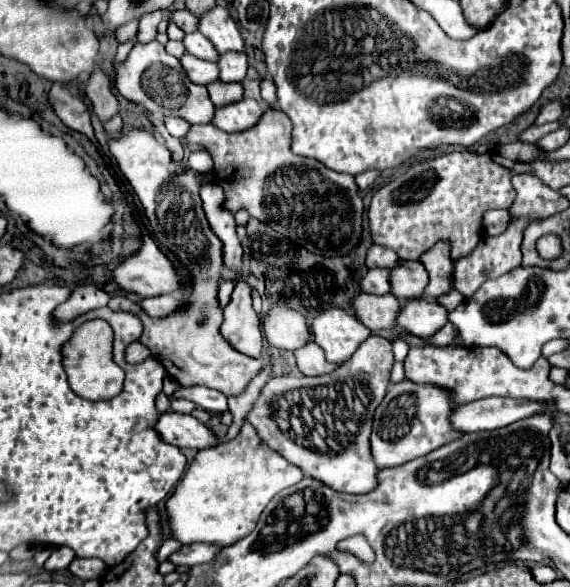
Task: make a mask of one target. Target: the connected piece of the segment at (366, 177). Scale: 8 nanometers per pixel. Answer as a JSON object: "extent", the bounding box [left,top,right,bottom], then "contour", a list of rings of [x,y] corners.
{"extent":[356,170,380,190],"contour":[[[368,170],[368,172],[362,172],[356,176],[356,184],[360,190],[366,190],[374,184],[374,180],[380,176],[380,170]]]}

